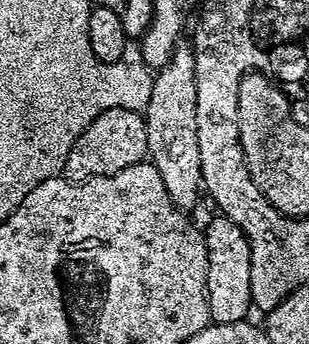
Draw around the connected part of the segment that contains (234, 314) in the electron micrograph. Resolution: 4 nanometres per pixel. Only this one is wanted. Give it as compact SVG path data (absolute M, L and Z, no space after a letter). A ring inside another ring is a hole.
M215 214L215 217L207 224L207 229L202 229L201 235L203 237L203 245L207 251L207 269L205 270L205 286L207 287L207 305L209 306L209 314L212 321L216 324L228 324L229 322L241 322L247 320L249 314L247 311L252 311L253 305L251 303L251 295L249 294L249 270L251 269L251 259L249 258L249 242L245 238L245 234L235 222L229 222L229 218L222 214Z

